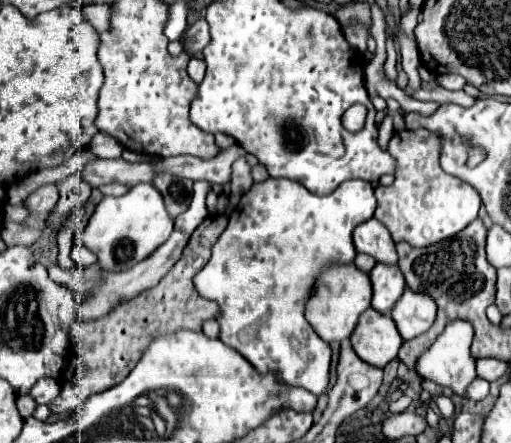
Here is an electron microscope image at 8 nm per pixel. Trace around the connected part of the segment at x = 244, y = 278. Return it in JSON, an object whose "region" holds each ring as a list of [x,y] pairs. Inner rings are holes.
{"region":[[[266,179],[254,183],[238,203],[238,209],[230,215],[230,223],[212,247],[210,261],[194,277],[198,293],[220,305],[220,341],[236,349],[248,359],[262,375],[274,371],[284,383],[304,387],[314,395],[328,391],[330,381],[330,345],[322,341],[310,323],[304,319],[304,307],[310,297],[316,275],[334,261],[352,263],[356,249],[352,243],[352,231],[358,223],[364,223],[374,215],[376,197],[368,181],[352,179],[342,183],[330,195],[310,193],[290,179]]]}

